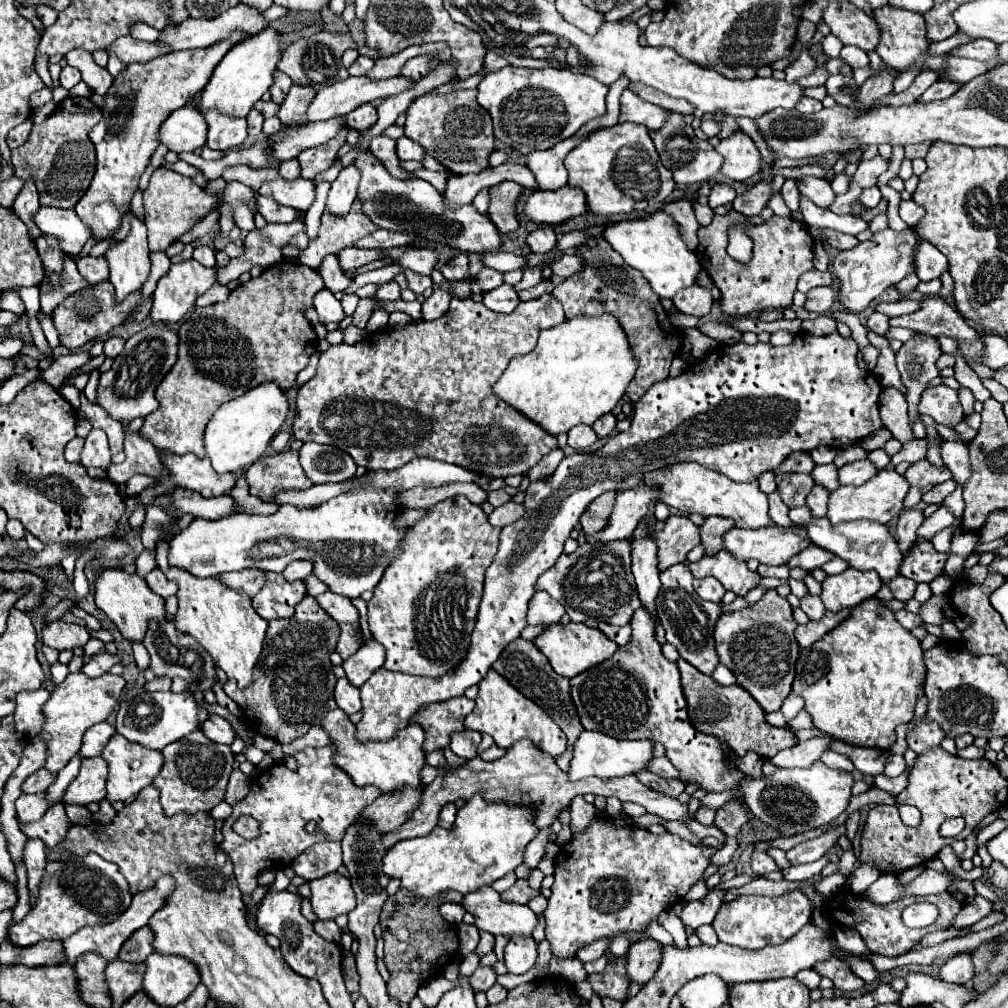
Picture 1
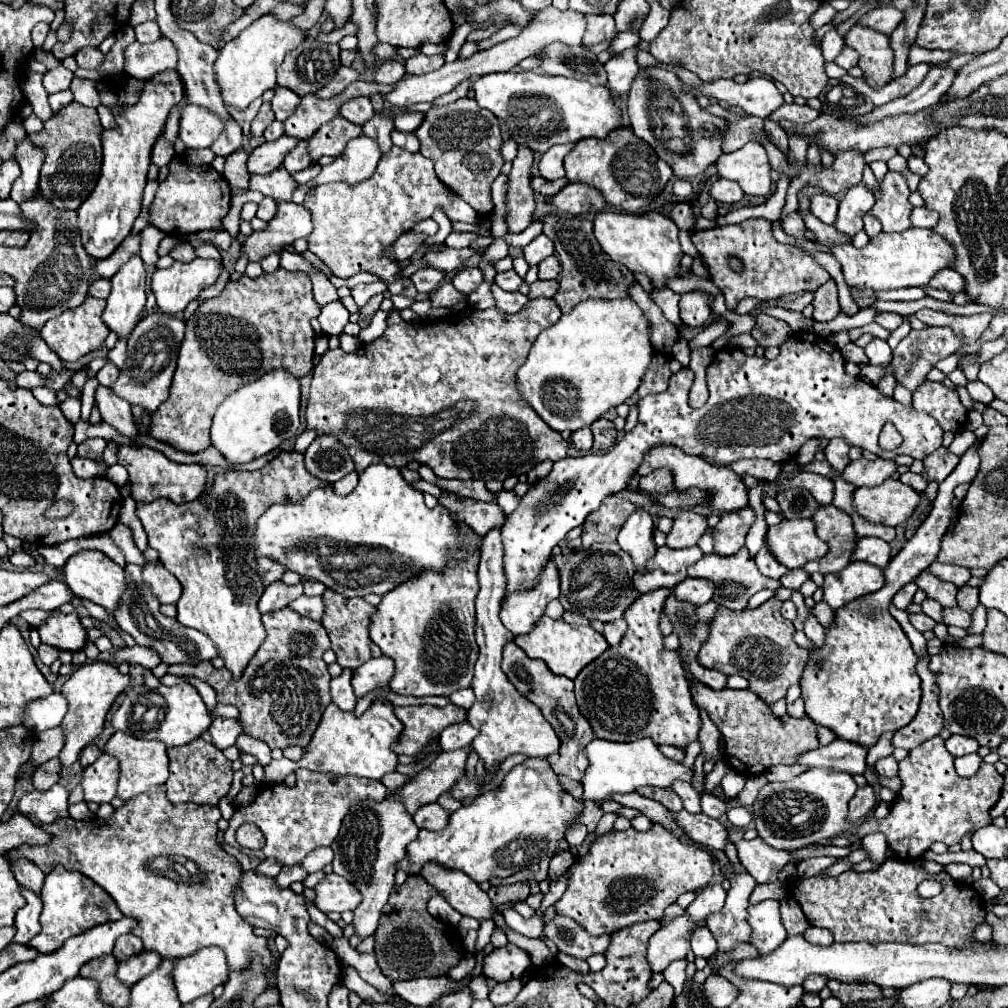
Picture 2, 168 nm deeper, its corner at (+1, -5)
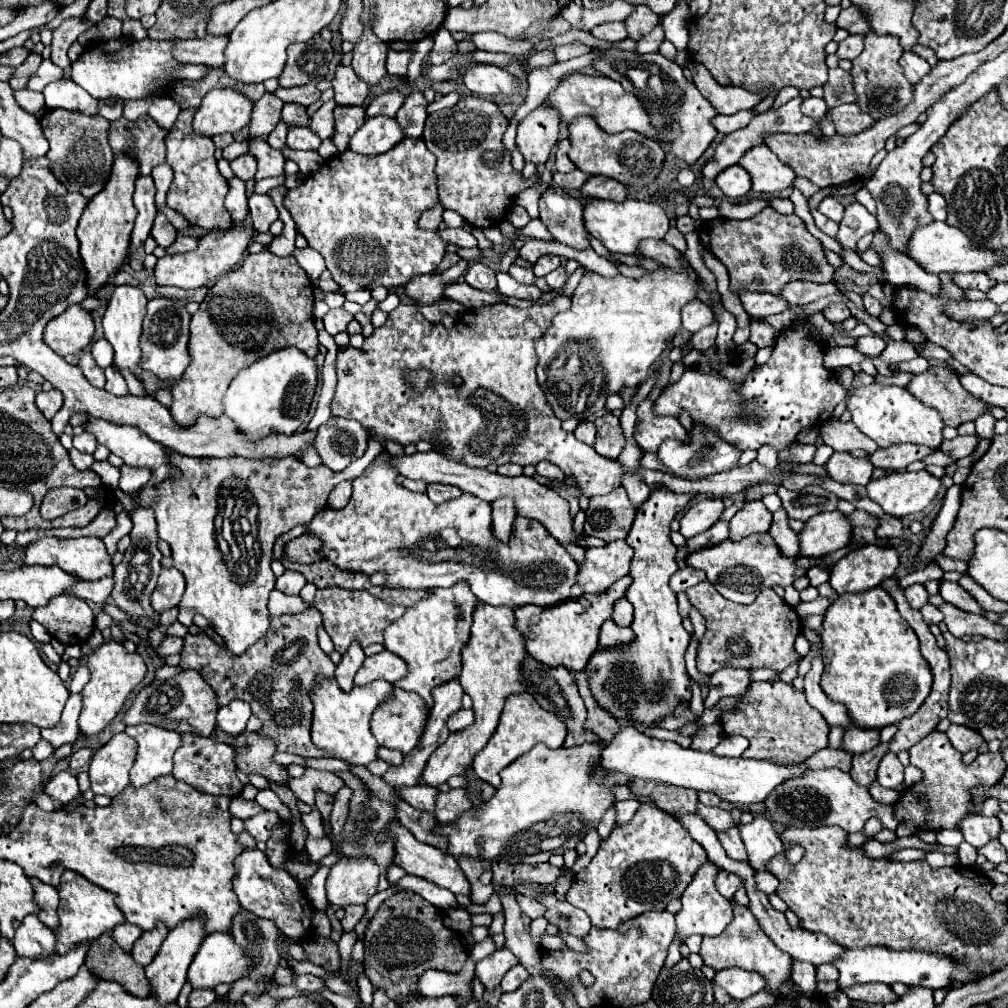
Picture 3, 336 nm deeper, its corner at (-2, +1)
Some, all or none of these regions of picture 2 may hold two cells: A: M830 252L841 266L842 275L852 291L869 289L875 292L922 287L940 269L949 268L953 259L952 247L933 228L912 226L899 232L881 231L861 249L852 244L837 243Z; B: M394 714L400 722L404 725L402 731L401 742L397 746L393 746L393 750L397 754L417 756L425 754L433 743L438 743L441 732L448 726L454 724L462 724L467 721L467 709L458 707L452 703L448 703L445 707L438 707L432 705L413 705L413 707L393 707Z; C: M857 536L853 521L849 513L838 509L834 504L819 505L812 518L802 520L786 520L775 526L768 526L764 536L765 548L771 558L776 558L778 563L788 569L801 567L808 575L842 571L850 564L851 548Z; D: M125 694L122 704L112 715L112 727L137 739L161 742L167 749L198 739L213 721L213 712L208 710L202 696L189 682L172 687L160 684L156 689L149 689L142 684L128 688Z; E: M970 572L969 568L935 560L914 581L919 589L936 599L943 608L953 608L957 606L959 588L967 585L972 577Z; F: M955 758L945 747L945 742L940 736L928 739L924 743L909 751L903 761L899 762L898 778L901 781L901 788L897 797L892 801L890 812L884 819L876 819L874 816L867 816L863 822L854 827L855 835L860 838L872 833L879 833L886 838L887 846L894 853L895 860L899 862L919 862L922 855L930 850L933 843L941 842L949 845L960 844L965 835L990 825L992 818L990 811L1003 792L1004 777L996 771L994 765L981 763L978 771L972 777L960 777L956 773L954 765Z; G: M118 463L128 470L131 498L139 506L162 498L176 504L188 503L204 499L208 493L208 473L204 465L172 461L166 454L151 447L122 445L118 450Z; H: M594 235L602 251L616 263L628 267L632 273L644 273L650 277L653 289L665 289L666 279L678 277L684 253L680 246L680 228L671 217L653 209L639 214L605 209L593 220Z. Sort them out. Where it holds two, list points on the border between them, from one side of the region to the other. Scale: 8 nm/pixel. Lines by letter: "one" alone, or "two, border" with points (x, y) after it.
A: one
B: one
C: two, border (811, 518), (816, 534), (826, 543), (828, 549), (819, 558), (808, 561), (801, 567)
D: one
E: two, border (927, 570), (944, 580), (953, 582), (959, 587)
F: one
G: one
H: one

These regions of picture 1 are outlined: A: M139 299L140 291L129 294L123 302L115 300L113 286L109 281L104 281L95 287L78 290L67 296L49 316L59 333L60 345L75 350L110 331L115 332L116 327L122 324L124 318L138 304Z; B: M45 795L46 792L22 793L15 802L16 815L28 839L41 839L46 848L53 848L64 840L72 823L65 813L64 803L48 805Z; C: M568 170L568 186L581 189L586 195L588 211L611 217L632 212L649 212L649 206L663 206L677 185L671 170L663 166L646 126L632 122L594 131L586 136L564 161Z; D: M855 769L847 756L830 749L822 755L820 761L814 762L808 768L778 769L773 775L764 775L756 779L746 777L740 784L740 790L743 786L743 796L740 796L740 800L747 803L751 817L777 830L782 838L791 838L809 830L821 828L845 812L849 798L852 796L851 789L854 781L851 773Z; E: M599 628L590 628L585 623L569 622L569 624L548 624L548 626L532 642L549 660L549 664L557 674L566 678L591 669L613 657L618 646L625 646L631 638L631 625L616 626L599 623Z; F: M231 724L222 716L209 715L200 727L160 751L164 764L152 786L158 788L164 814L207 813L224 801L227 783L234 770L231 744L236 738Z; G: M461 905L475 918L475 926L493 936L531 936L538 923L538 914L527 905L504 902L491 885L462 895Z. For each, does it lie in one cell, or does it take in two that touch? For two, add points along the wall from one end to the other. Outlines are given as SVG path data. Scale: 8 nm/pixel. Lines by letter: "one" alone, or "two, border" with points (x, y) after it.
A: one
B: two, border (51, 805), (37, 820), (21, 824)
C: one
D: two, border (820, 761), (830, 767), (851, 772)
E: two, border (597, 629), (600, 629), (618, 645)
F: two, border (200, 727), (199, 729), (202, 733), (212, 741), (229, 746)
G: one

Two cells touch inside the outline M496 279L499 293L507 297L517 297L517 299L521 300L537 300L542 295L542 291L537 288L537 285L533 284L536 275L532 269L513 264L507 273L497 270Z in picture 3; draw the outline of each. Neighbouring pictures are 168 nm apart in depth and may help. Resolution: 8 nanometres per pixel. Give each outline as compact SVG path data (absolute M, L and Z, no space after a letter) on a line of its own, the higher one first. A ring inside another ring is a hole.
M513 264L509 268L508 273L511 275L511 277L513 277L513 279L522 282L523 284L532 285L535 283L536 275L532 269L527 269L525 267Z
M501 271L496 272L496 279L498 281L497 289L499 293L502 295L506 295L507 297L517 297L517 299L524 300L537 300L540 299L542 295L542 291L537 288L537 285L526 285L522 282L519 282L509 273Z

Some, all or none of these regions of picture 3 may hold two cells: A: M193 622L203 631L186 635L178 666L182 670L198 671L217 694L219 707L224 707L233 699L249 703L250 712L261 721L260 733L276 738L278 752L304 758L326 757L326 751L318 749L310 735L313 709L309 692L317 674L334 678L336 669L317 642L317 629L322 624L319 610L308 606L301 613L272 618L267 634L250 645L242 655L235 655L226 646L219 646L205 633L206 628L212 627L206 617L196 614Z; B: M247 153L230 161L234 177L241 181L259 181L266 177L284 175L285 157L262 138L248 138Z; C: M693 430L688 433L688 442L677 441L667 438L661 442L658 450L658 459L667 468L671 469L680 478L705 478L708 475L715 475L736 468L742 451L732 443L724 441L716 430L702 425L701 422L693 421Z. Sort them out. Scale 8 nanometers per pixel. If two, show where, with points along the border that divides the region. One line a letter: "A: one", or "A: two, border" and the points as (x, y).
A: one
B: two, border (246, 153), (256, 162), (254, 179)
C: one

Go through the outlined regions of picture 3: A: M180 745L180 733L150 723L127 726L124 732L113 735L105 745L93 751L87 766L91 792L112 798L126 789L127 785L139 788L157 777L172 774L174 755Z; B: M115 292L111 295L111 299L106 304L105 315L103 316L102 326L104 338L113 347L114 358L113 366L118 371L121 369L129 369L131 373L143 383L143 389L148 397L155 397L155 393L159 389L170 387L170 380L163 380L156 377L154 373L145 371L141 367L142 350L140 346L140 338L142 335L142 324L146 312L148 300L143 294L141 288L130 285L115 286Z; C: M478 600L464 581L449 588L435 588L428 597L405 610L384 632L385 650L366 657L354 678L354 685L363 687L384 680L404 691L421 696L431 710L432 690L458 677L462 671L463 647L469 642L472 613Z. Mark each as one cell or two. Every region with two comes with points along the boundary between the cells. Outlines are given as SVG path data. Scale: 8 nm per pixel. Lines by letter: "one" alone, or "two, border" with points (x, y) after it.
A: two, border (124, 732), (135, 741), (137, 746), (135, 758), (129, 769), (130, 784)
B: one
C: two, border (385, 650), (394, 652), (407, 666), (407, 672), (394, 684)

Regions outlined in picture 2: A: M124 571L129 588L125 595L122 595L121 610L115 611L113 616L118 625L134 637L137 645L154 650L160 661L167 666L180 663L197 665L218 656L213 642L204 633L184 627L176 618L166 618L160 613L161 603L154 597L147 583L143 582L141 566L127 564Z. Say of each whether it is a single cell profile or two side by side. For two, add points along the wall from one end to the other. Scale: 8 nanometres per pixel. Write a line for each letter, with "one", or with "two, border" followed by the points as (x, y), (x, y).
A: one

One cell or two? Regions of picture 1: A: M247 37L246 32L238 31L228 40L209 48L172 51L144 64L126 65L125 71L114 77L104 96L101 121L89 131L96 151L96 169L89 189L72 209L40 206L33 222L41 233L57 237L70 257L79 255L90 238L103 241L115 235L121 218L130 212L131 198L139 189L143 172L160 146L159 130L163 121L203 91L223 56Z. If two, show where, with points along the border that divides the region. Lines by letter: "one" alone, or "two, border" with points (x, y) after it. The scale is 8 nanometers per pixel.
A: two, border (72, 208), (86, 224), (91, 237)

